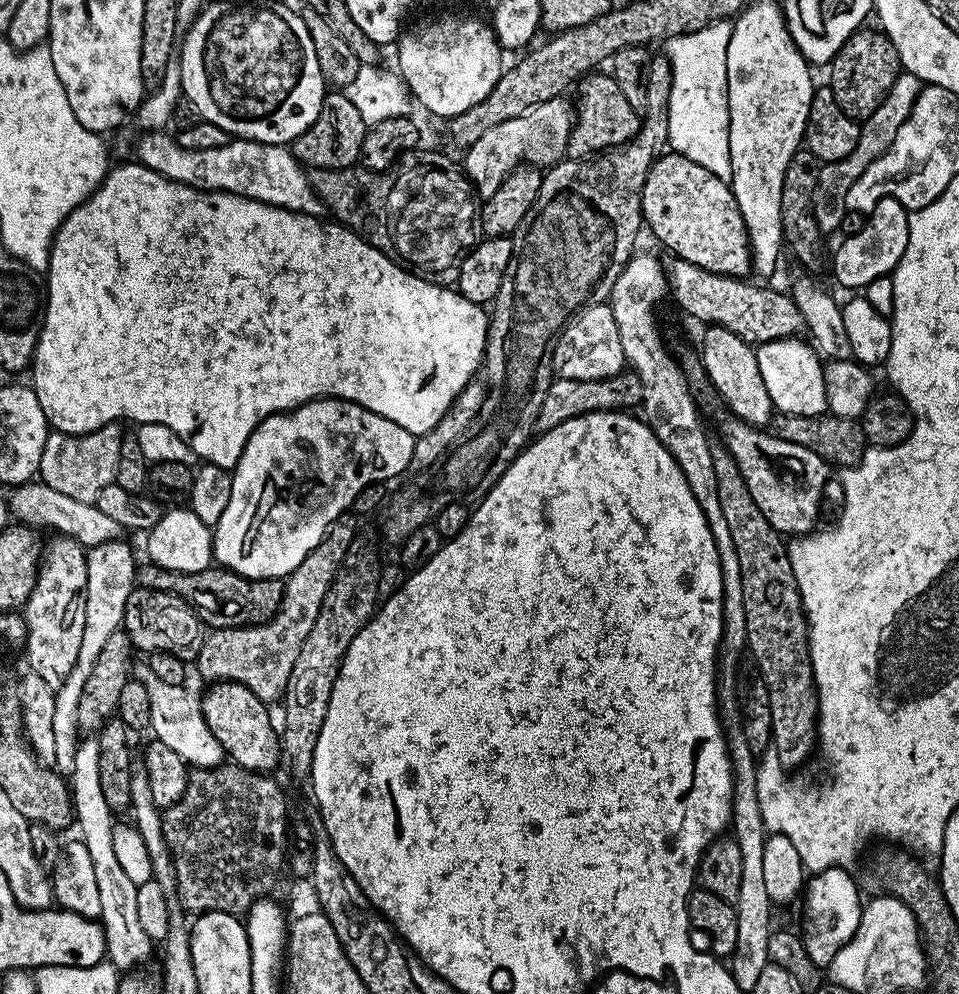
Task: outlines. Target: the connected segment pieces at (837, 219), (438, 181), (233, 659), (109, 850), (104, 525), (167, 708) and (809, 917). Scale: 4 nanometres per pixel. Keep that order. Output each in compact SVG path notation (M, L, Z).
M901 71L894 86L890 86L886 98L882 98L878 110L874 110L874 114L867 116L860 124L858 146L854 146L854 150L850 150L846 158L821 163L818 186L812 193L812 212L816 216L821 233L828 234L843 222L844 216L846 217L844 203L846 194L850 194L850 186L854 186L854 182L858 182L858 178L866 174L868 167L878 162L878 158L882 158L886 150L890 150L894 138L898 138L898 130L902 130L902 122L906 122L906 118L910 118L910 110L914 110L914 102L918 98L921 87L920 79L914 74Z
M413 150L404 153L392 167L387 168L384 172L371 172L362 166L353 166L350 168L314 168L308 172L308 180L312 183L312 189L316 191L320 198L320 203L325 209L328 208L333 212L335 219L339 223L349 227L352 231L357 232L367 244L373 244L382 254L386 254L386 258L397 260L403 264L409 272L413 272L418 278L422 278L431 284L441 286L455 285L462 262L466 258L466 254L470 254L470 250L476 247L478 243L478 197L473 189L471 180L462 171L461 165L456 164L448 156L443 156L440 152L420 152L421 150Z
M352 514L339 516L330 522L318 546L284 580L282 602L267 622L253 624L250 628L218 628L205 635L194 667L208 682L238 682L246 686L246 690L254 690L254 694L258 694L258 698L265 702L279 701L283 697L302 642L313 629L318 610L322 610L326 590L330 590L336 571L342 566L346 554L357 543L356 523L357 517Z
M84 738L76 745L74 766L70 773L70 789L74 809L75 827L80 827L79 839L83 840L90 859L94 862L94 875L98 882L98 898L102 902L98 920L104 926L106 956L117 970L136 970L151 954L154 941L142 930L138 922L138 894L136 884L122 870L113 849L114 811L106 804L98 775L99 742L96 738Z
M29 482L11 489L12 498L10 497L10 512L19 523L29 526L50 526L55 533L63 534L72 540L76 540L79 544L84 545L85 549L98 546L107 540L115 540L121 535L122 529L118 522L114 522L107 514L102 514L95 504L87 504L86 502L78 502L78 498L66 498L66 494L58 494L58 490L50 490L50 486L46 486L42 482Z
M146 662L135 663L132 668L133 677L142 682L149 691L151 726L153 737L169 746L185 763L196 768L216 768L225 761L224 747L213 736L213 732L206 724L201 710L201 699L194 696L189 687L172 686L161 682Z
M847 867L827 868L815 873L807 881L802 892L804 900L804 932L802 939L806 946L806 954L821 970L827 970L830 962L834 962L834 954L854 938L858 930L858 922L864 913L862 899L860 900L860 888L856 880L851 876Z

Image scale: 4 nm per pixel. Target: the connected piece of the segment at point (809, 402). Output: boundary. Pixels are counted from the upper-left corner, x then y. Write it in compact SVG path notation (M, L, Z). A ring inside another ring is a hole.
M795 339L775 340L756 348L758 370L762 370L762 382L766 382L773 409L777 413L789 412L803 416L823 416L828 406L824 364L811 343L796 343L800 342Z

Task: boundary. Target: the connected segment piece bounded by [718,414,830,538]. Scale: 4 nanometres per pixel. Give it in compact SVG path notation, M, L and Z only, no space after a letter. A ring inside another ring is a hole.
M724 414L720 428L724 433L718 436L719 443L727 448L734 462L738 462L738 470L742 470L742 482L746 482L746 490L750 490L750 498L754 498L758 510L762 510L766 522L770 522L776 532L788 538L813 531L817 527L816 519L820 516L820 503L824 500L830 465L818 458L814 450L806 450L806 446L794 446L794 442L786 442L771 431L757 430L737 416Z

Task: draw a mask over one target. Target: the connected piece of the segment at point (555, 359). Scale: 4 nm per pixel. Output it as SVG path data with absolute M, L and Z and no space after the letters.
M607 303L602 304L589 304L576 316L569 320L568 325L565 326L564 331L556 338L555 344L552 345L552 371L555 379L561 380L562 378L570 378L571 380L611 380L623 373L626 368L626 361L624 358L624 350L622 348L622 338L618 334L618 322L614 320L614 314L611 307Z

